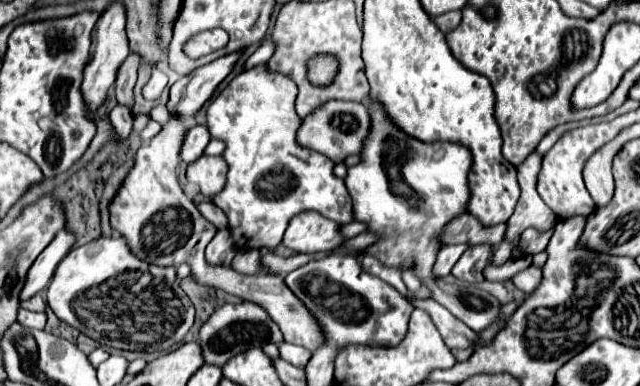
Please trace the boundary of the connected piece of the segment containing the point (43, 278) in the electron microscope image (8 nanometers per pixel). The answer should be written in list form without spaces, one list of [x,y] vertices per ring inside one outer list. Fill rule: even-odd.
[[[67,229],[59,231],[57,237],[41,251],[41,255],[35,259],[35,263],[27,271],[27,279],[19,293],[19,301],[25,301],[27,297],[41,291],[45,285],[49,285],[49,281],[55,273],[55,267],[69,253],[71,245],[73,245],[73,233],[69,233]]]

